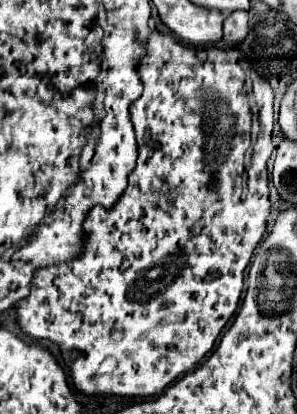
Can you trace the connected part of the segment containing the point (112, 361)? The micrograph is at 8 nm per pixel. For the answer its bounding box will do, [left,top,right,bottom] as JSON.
[17,31,273,397]

